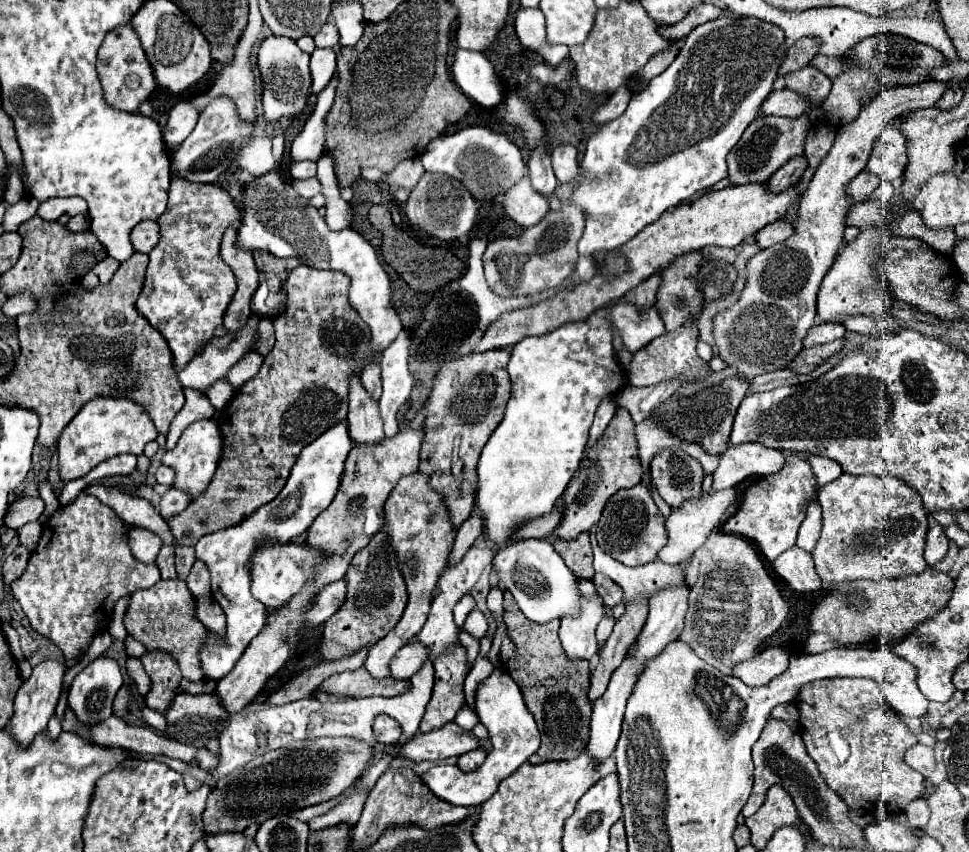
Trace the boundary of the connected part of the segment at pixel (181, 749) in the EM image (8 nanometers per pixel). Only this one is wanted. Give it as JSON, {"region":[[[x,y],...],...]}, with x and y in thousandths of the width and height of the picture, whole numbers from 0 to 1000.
{"region":[[[115,839],[112,844],[104,846],[102,851],[90,851],[90,858],[94,863],[94,867],[100,872],[100,874],[106,874],[106,877],[127,877],[127,879],[135,879],[139,884],[154,884],[154,886],[172,886],[172,888],[179,888],[179,891],[185,891],[185,893],[199,893],[203,891],[205,893],[205,900],[209,903],[222,903],[224,900],[224,888],[218,886],[214,879],[199,879],[195,874],[189,874],[185,870],[179,870],[179,867],[172,867],[172,865],[164,865],[162,860],[158,860],[154,853],[143,853],[143,851],[135,851],[135,849],[129,849],[125,844],[121,844],[119,839]]]}

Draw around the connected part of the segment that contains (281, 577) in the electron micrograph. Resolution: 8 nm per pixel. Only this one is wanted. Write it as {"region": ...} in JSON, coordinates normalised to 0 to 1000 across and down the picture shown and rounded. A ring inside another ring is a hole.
{"region":[[[294,637],[294,640],[271,640],[269,647],[265,647],[257,661],[259,668],[259,696],[263,703],[267,703],[276,715],[286,715],[292,708],[298,705],[304,696],[311,694],[311,689],[323,680],[323,663],[331,656],[331,651],[325,644],[319,644],[315,640]]]}

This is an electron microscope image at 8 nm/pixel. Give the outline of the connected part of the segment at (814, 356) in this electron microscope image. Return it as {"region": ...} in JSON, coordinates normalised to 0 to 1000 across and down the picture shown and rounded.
{"region":[[[872,396],[860,400],[860,403],[853,403],[853,405],[845,405],[845,407],[837,407],[837,410],[829,410],[820,424],[814,428],[816,433],[820,433],[822,438],[837,438],[841,431],[845,431],[847,426],[851,426],[858,417],[866,414],[872,405]]]}

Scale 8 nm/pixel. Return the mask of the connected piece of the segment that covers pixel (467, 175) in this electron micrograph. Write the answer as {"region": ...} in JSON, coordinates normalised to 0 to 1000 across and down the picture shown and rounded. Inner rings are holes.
{"region":[[[482,149],[467,158],[447,163],[434,182],[434,189],[445,203],[459,203],[467,210],[474,210],[494,236],[517,229],[525,217],[531,217],[544,205],[536,173],[523,158],[511,156],[503,149]]]}

